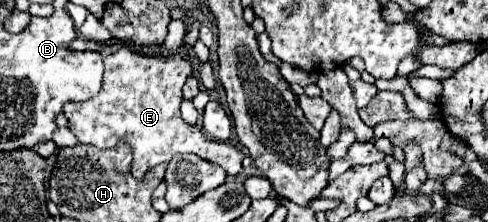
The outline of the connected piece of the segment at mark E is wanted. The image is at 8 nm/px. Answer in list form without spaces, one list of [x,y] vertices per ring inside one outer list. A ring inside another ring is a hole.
[[[84,38],[72,40],[68,48],[96,50],[104,58],[104,80],[98,96],[86,102],[66,102],[66,106],[62,106],[62,114],[68,118],[68,128],[78,142],[96,148],[112,148],[120,140],[126,140],[134,152],[134,178],[142,178],[156,164],[170,162],[174,154],[196,154],[216,166],[222,166],[230,176],[242,172],[244,154],[238,148],[228,142],[208,140],[200,128],[190,126],[180,118],[182,86],[192,74],[190,56],[182,52],[150,56],[120,42],[98,44]]]

